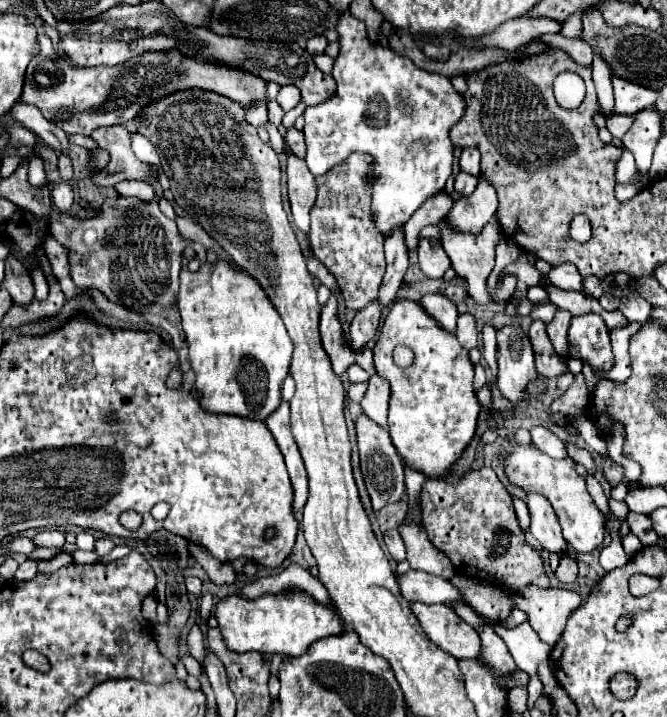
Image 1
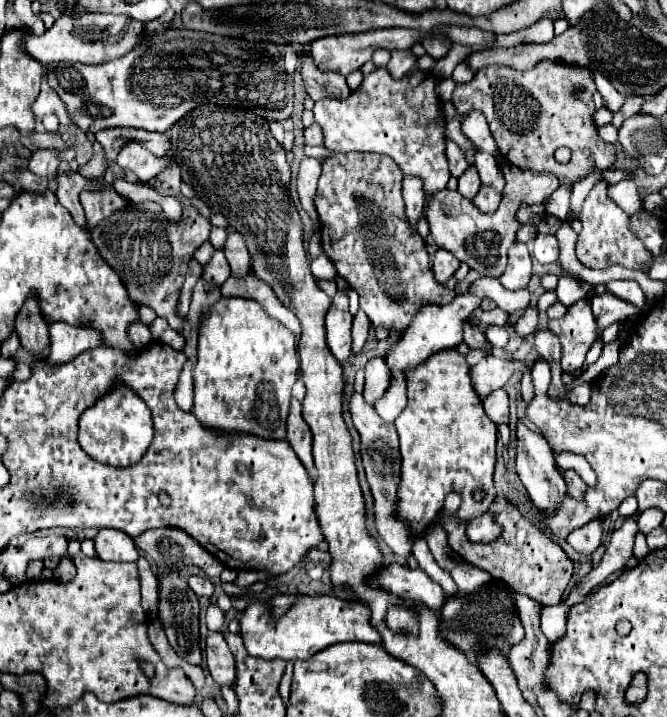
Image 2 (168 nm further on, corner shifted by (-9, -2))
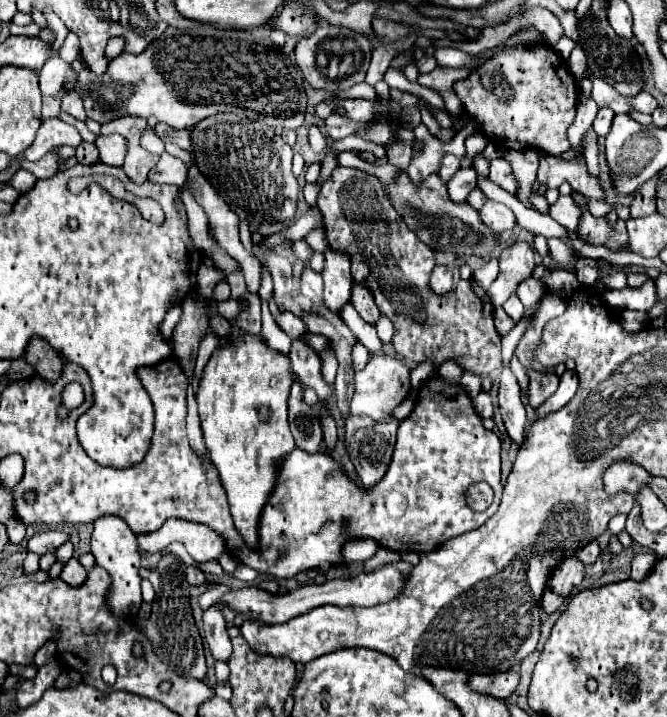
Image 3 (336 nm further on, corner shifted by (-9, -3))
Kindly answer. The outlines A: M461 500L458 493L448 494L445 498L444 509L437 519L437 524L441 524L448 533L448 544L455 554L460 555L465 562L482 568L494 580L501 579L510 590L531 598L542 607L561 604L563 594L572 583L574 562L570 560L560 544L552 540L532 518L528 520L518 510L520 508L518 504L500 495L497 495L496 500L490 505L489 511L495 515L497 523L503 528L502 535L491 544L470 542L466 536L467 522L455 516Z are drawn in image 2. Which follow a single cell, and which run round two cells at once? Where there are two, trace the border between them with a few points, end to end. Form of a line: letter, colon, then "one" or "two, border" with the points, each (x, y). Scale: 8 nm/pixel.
A: one

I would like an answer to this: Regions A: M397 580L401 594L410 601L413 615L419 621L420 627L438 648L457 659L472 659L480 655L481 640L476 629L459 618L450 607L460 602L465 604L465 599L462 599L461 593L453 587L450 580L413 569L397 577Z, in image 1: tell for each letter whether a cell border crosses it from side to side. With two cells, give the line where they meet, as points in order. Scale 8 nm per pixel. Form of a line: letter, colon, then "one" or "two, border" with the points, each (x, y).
A: two, border (410, 601), (441, 602), (449, 606)

